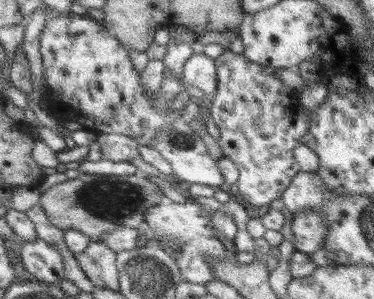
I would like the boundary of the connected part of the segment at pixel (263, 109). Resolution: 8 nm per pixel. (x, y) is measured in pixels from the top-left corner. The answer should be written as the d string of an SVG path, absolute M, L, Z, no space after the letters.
M225 49L221 56L214 59L217 68L217 93L209 99L210 115L219 129L219 147L223 157L229 159L239 171L238 182L232 192L243 197L251 206L260 210L273 201L281 199L292 178L301 172L294 157L294 150L302 144L309 133L309 114L299 100L299 92L283 84L277 76L277 68L262 66L247 59L245 53L234 53Z

